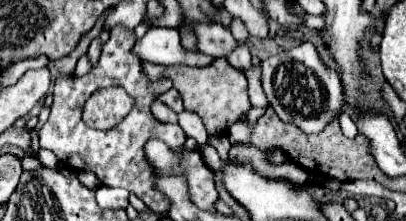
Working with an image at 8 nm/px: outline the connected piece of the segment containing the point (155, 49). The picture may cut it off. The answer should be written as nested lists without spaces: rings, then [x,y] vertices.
[[[151,27],[147,35],[139,39],[131,51],[143,61],[151,61],[159,65],[203,67],[213,61],[213,57],[183,49],[179,31],[171,27]]]

